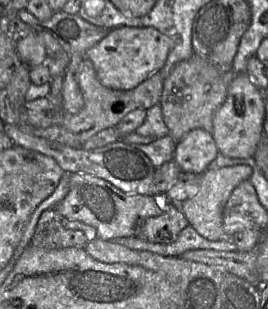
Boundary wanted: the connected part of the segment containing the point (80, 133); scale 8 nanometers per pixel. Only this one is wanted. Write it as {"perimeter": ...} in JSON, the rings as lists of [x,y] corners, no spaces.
{"perimeter":[[[83,59],[78,77],[84,106],[77,114],[64,113],[61,125],[75,134],[82,144],[98,132],[115,127],[127,114],[136,109],[148,110],[160,103],[164,78],[159,71],[151,74],[146,80],[131,90],[114,90],[105,87],[98,80],[94,66],[89,59]]]}

